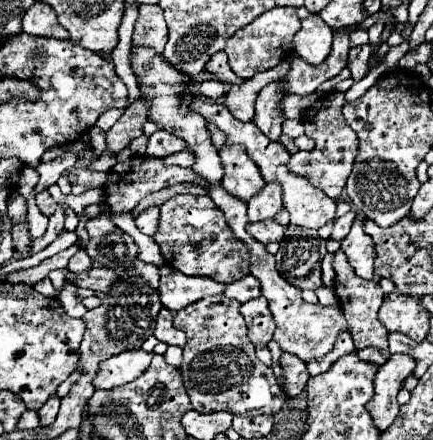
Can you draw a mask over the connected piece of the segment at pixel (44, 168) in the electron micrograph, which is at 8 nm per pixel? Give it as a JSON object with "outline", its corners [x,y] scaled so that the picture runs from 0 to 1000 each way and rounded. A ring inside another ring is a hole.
{"outline":[[[148,345],[143,355],[134,355],[134,359],[120,364],[120,368],[88,373],[79,386],[88,391],[92,409],[88,409],[88,418],[79,423],[79,441],[88,441],[88,436],[106,432],[111,423],[129,418],[143,395],[152,395],[162,382],[171,382],[171,373],[176,373],[176,355],[171,355],[166,345]]]}

